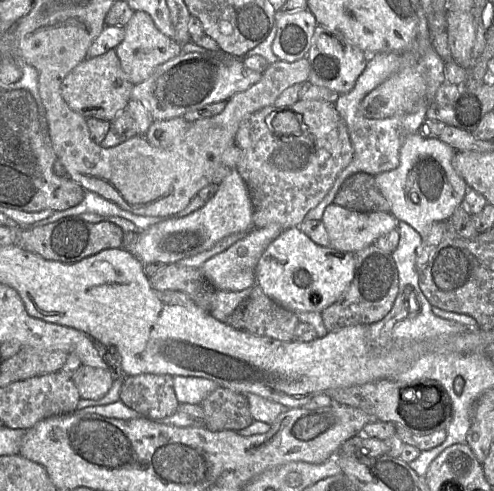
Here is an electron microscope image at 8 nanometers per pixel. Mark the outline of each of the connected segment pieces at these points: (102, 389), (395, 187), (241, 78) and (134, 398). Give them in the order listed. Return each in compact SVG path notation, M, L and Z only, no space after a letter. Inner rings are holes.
M81 365L71 379L80 397L90 400L98 400L105 396L114 382L109 371L85 365Z
M418 133L408 135L401 146L399 166L391 171L374 176L381 194L390 204L390 213L398 220L408 223L425 239L431 226L436 222L446 222L455 210L462 205L468 186L452 166L455 150L449 145L433 138L424 138Z
M222 51L181 53L173 59L159 66L146 80L133 86L131 99L139 100L145 104L154 120L168 120L183 117L189 111L203 106L228 101L235 94L249 89L260 81L262 73L248 69L243 58L234 57Z
M168 374L125 377L120 400L144 417L156 421L173 415L180 405L174 390L173 376Z

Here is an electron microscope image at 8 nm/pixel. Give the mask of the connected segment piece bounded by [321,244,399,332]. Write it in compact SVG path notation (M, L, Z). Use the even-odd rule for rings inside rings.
M372 244L355 253L355 273L347 290L322 312L328 332L351 325L371 325L391 310L399 290L398 271L392 254Z

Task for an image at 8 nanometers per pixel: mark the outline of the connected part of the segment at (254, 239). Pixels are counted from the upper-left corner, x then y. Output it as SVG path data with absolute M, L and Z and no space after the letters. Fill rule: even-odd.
M275 223L263 228L254 227L228 249L216 254L199 268L217 290L242 291L253 288L256 284L256 266L261 255L282 232L283 229Z

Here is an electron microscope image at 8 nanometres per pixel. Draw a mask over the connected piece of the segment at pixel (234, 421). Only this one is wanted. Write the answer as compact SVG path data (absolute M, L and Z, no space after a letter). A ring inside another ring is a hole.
M218 387L201 403L205 413L205 427L213 432L238 432L254 421L246 395Z

